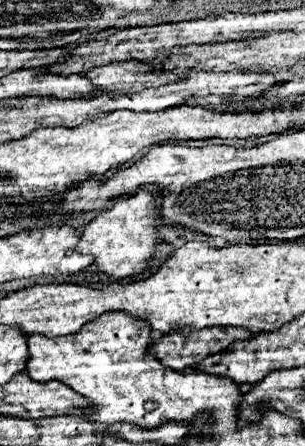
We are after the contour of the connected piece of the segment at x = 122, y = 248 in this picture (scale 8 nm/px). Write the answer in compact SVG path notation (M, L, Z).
M143 188L133 196L119 198L111 210L101 212L91 224L85 226L83 236L75 246L75 252L95 256L95 264L99 266L99 270L115 278L143 274L149 262L155 258L155 246L159 238L155 218L157 218L157 206L151 190Z

